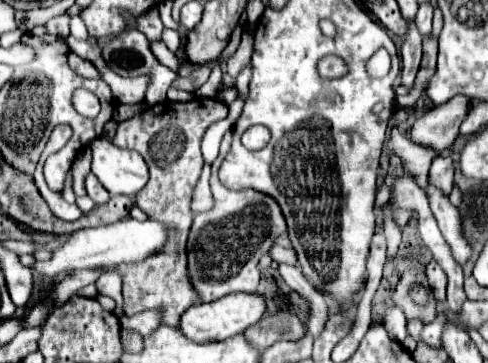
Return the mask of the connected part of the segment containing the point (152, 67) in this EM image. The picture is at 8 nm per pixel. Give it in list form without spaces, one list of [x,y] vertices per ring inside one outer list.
[[[128,31],[122,33],[118,39],[114,39],[108,47],[104,47],[104,59],[108,61],[108,65],[120,75],[120,77],[140,77],[140,75],[148,75],[150,83],[146,89],[146,103],[148,105],[158,105],[166,101],[166,91],[170,87],[170,83],[178,77],[174,71],[170,71],[168,67],[164,67],[154,53],[150,51],[150,43],[146,39],[146,35],[142,31]]]

